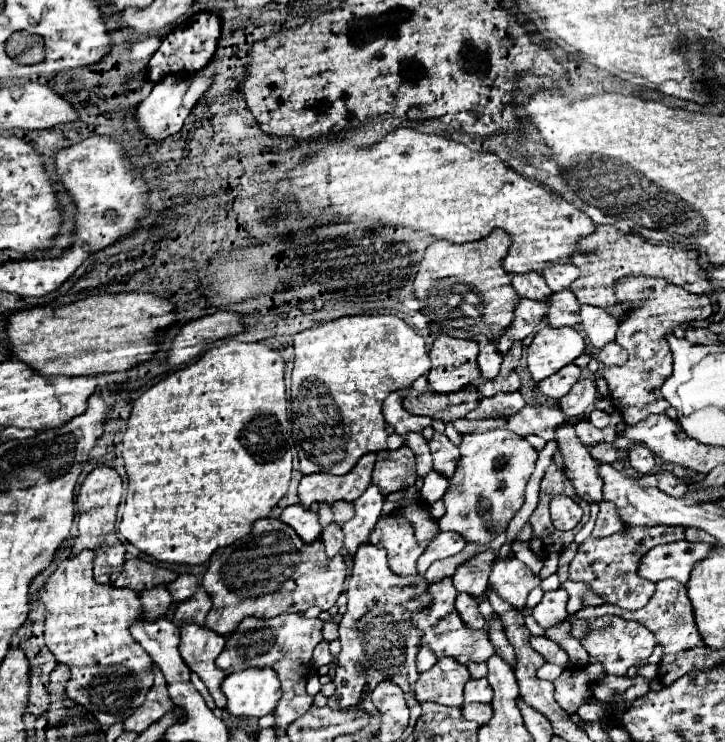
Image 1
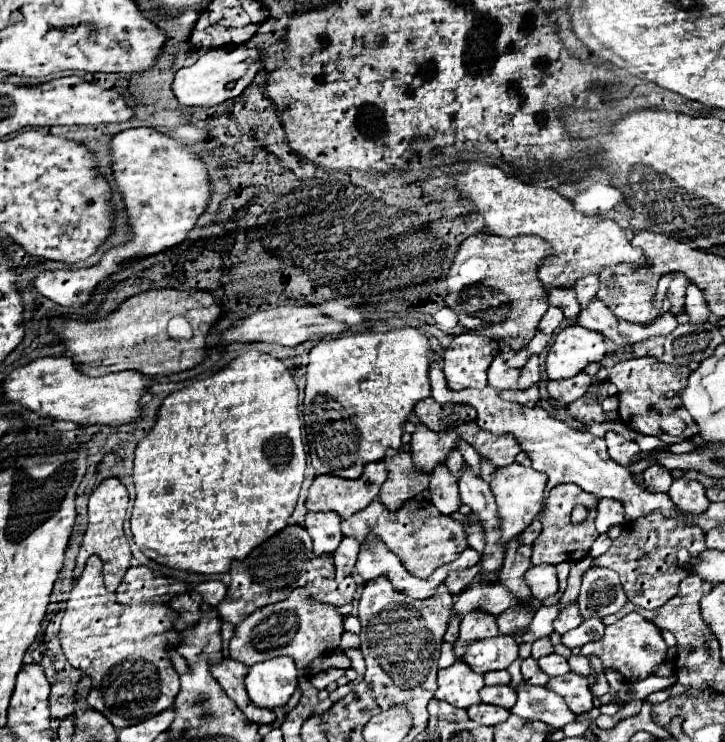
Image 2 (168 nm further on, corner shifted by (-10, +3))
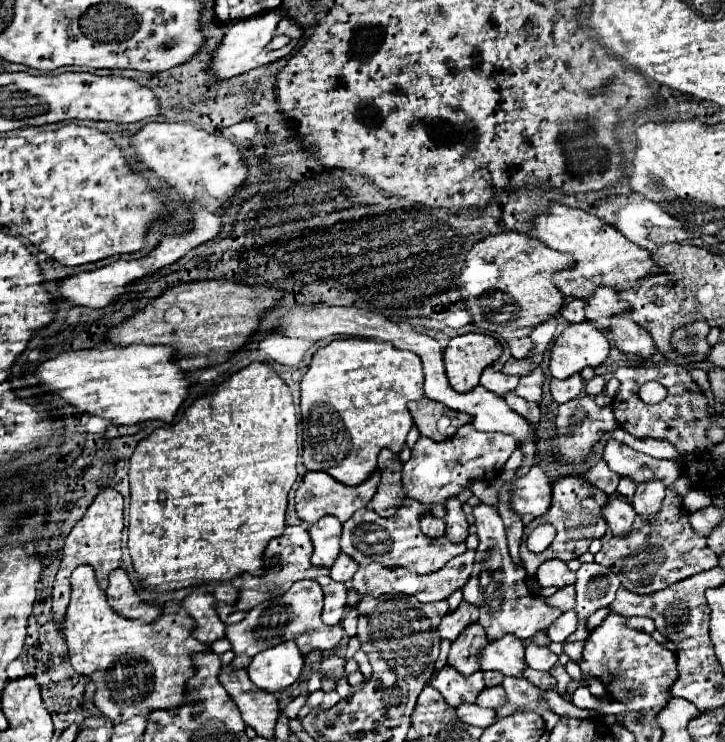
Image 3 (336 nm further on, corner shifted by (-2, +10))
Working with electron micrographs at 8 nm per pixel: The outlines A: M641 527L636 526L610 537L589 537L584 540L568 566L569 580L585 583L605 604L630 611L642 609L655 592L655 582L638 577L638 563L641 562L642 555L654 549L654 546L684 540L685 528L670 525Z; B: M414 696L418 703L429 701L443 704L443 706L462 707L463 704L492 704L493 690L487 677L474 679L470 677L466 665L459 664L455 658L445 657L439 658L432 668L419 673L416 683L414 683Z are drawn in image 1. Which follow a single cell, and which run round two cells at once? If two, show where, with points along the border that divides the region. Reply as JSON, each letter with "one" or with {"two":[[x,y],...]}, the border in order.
{"A":"one","B":{"two":[[471,677],[464,684],[462,690],[462,697],[465,703]]}}

